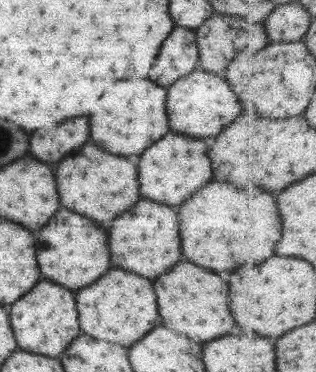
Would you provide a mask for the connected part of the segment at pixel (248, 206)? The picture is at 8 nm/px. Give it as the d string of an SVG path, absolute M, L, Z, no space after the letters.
M209 182L179 206L181 252L193 264L215 272L233 270L247 264L261 264L275 254L277 242L283 238L283 220L273 192L239 190L225 182Z

